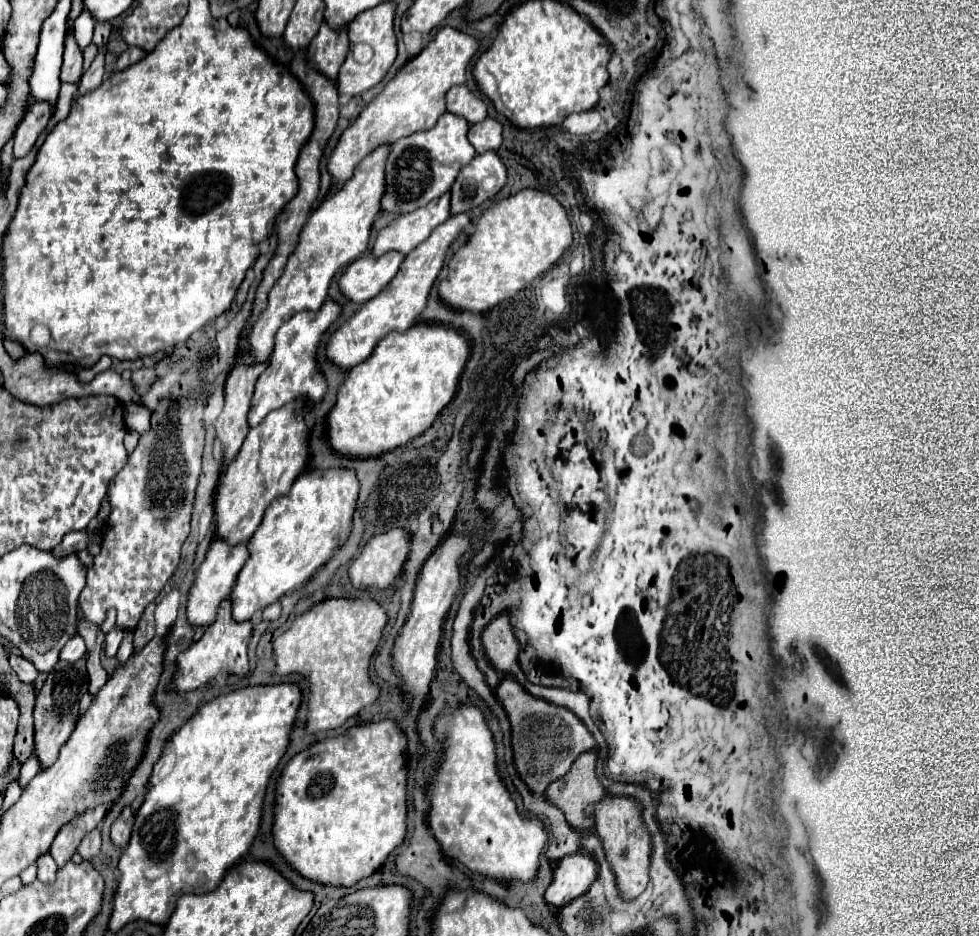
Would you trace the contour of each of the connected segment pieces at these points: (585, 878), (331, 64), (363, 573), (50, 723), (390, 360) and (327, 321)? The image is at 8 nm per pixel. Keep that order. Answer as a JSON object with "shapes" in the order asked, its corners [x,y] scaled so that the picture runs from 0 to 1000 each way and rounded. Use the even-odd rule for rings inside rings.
{"shapes":[[[[587,910],[585,915],[577,915],[565,934],[565,942],[557,951],[557,964],[573,972],[583,962],[591,959],[602,951],[602,947],[610,938],[610,923],[602,912]]],[[[330,24],[324,38],[314,51],[314,66],[322,75],[330,77],[330,81],[342,85],[354,60],[354,53],[356,53],[354,32],[340,32]]],[[[399,564],[393,571],[381,573],[371,583],[371,590],[367,592],[367,596],[361,598],[359,605],[356,605],[356,620],[359,620],[359,624],[365,630],[369,630],[369,626],[385,628],[385,630],[397,628],[401,624],[401,620],[410,613],[410,607],[412,607],[412,600],[416,596],[416,590],[418,590],[418,571],[414,566],[410,566],[410,564]]],[[[44,731],[36,752],[36,808],[42,812],[42,821],[50,821],[58,812],[62,797],[70,791],[81,763],[81,748],[89,739],[87,731]],[[79,735],[79,737],[77,737]]],[[[424,346],[414,355],[399,355],[393,359],[381,378],[361,391],[346,412],[342,434],[334,442],[334,470],[344,485],[359,489],[383,489],[414,476],[424,466],[432,464],[446,442],[461,429],[467,419],[471,397],[479,385],[479,368],[465,350],[455,350],[450,346]]],[[[334,321],[328,331],[324,333],[303,333],[299,335],[285,353],[281,359],[281,374],[275,382],[275,391],[271,393],[271,397],[265,402],[263,410],[260,410],[260,421],[256,427],[256,438],[252,444],[254,455],[263,455],[275,440],[295,432],[295,429],[303,429],[305,425],[309,425],[309,429],[318,436],[322,434],[332,417],[332,404],[330,400],[324,397],[324,387],[322,387],[322,378],[324,378],[324,370],[328,365],[328,359],[332,357],[332,353],[344,342],[344,338],[348,335],[346,325],[342,325],[340,321]]]]}

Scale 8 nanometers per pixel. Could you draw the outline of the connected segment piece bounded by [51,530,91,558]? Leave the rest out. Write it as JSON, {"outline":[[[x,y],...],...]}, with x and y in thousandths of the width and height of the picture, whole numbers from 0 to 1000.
{"outline":[[[83,566],[83,568],[70,568],[66,573],[66,577],[62,577],[62,581],[58,581],[58,585],[54,585],[52,590],[54,590],[54,594],[64,596],[64,594],[77,592],[81,588],[87,588],[91,577],[93,577],[93,573],[87,566]]]}

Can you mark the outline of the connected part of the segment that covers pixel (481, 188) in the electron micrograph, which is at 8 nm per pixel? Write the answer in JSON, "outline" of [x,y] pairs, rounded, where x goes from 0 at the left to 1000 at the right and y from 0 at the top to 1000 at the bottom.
{"outline":[[[506,162],[487,165],[479,175],[471,179],[467,192],[461,199],[461,231],[489,222],[495,214],[502,214],[516,199],[516,194],[518,194],[518,182],[510,171],[510,167]]]}

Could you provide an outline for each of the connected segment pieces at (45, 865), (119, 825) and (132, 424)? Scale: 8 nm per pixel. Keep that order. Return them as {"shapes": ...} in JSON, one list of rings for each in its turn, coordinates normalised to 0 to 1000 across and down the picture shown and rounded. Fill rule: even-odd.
{"shapes":[[[[50,912],[42,915],[42,919],[38,919],[38,938],[44,944],[54,944],[56,932],[58,932],[58,923],[56,923],[56,919]]],[[[128,861],[124,865],[124,870],[120,872],[120,876],[115,878],[113,882],[113,897],[115,902],[120,904],[128,904],[132,900],[132,893],[134,893],[134,885],[136,885],[136,868],[132,861]]],[[[130,432],[126,440],[126,449],[132,459],[140,459],[142,464],[152,459],[154,438],[150,438],[146,432]]]]}

